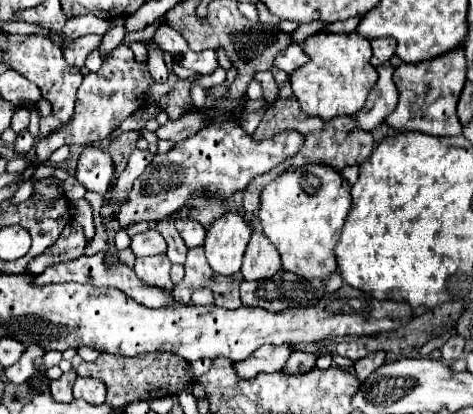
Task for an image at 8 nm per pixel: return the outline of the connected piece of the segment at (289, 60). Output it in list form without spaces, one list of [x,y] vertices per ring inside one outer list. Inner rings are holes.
[[[291,44],[285,52],[281,52],[281,56],[277,56],[273,66],[287,72],[287,74],[291,74],[301,64],[305,64],[305,52],[301,52],[299,44]]]

